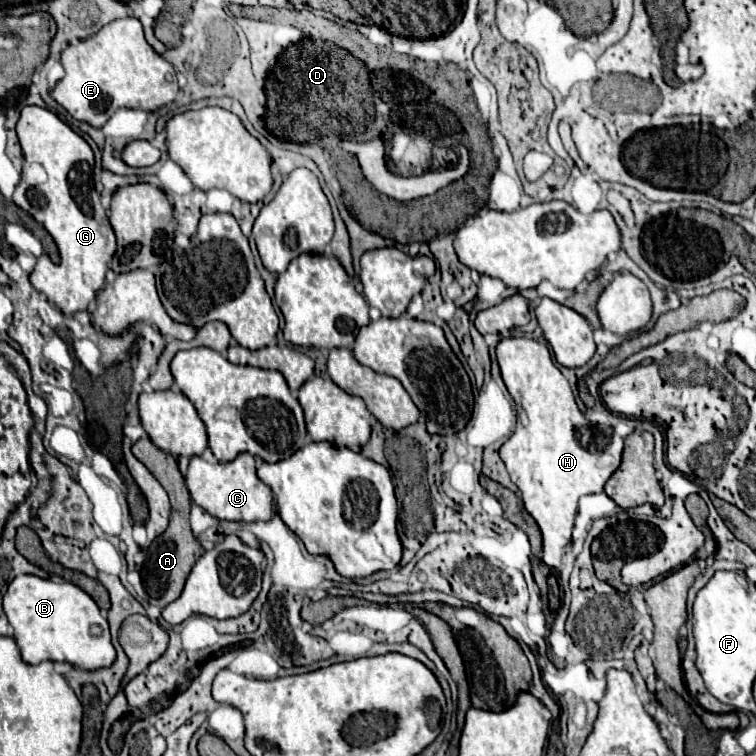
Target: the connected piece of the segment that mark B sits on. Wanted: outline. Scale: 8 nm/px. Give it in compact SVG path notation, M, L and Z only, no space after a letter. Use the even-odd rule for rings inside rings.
M21 574L9 584L3 596L3 610L15 630L17 646L27 664L53 660L69 662L85 670L97 670L111 666L115 660L107 620L101 616L95 600L71 582L57 584L39 576ZM93 624L101 626L101 634L93 636L89 632Z

